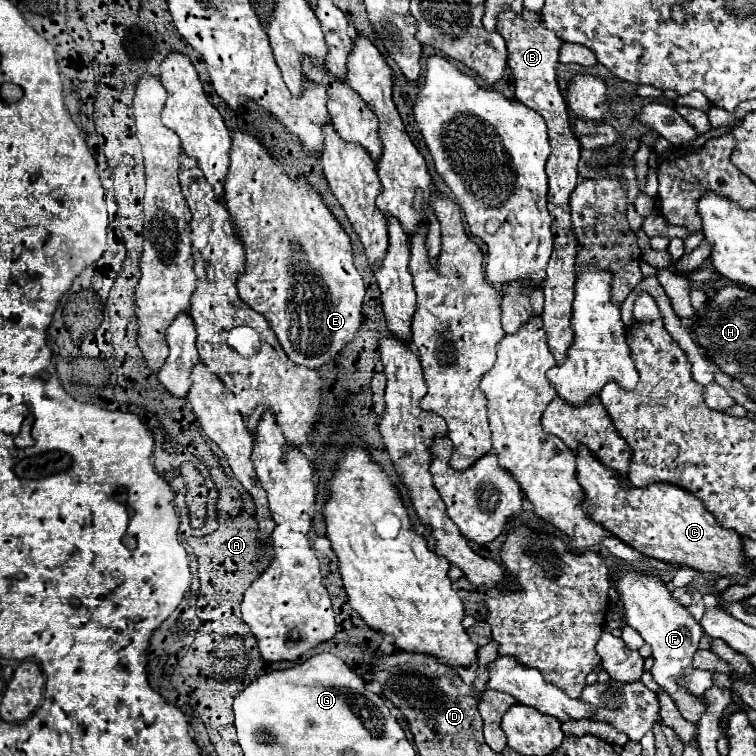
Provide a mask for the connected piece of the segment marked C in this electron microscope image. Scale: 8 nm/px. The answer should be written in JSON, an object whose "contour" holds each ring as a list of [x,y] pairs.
{"contour":[[[578,447],[576,477],[584,487],[584,507],[588,507],[588,515],[638,553],[666,563],[688,565],[696,571],[728,575],[732,583],[746,583],[746,579],[752,577],[754,569],[748,567],[742,555],[740,535],[720,527],[714,515],[690,491],[670,483],[652,483],[648,487],[628,483],[628,489],[624,489],[624,479],[618,471],[592,457],[588,447]]]}

